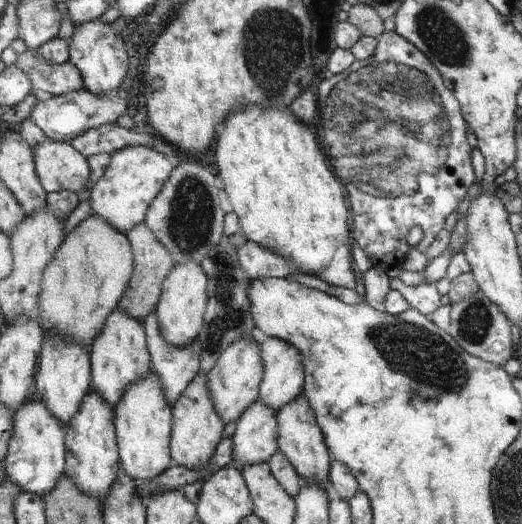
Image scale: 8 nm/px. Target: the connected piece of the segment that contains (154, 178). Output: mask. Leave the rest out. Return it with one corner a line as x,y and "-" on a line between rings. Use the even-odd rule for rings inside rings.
149,146
121,148
111,156
111,163
100,178
94,179
89,189
90,215
107,220
115,232
128,235
133,228
146,222
150,204
154,203
174,172
173,164
161,152

